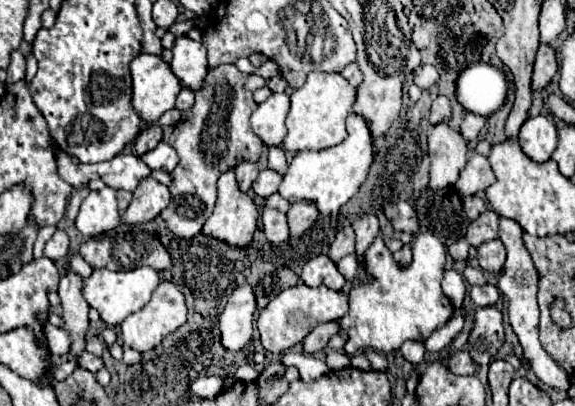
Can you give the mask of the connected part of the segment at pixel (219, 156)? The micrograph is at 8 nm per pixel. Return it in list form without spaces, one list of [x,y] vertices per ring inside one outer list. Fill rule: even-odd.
[[[219,65],[209,69],[205,87],[195,93],[195,105],[185,111],[175,125],[169,145],[179,153],[179,163],[173,171],[171,203],[161,211],[169,229],[181,237],[195,237],[205,221],[209,219],[215,197],[217,197],[217,177],[241,161],[257,161],[261,155],[263,141],[251,131],[249,117],[257,109],[253,95],[243,87],[247,75],[235,65]]]

